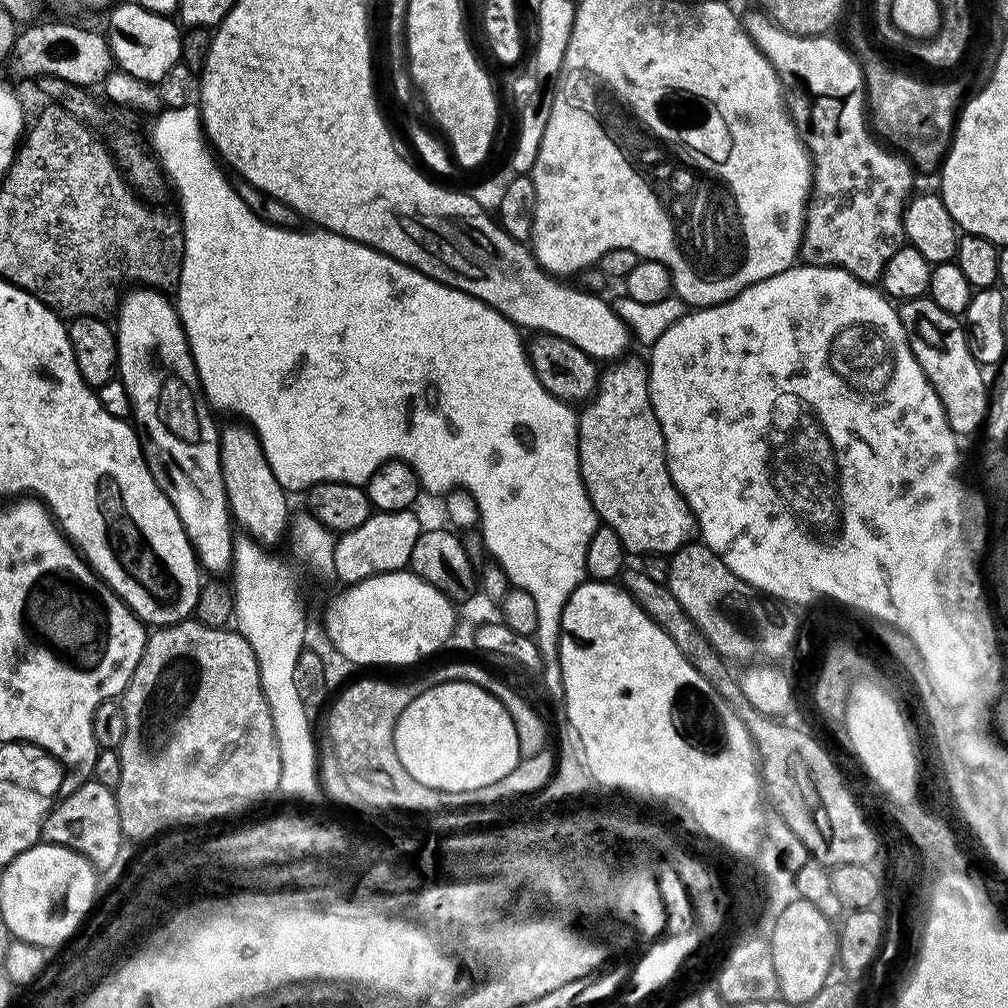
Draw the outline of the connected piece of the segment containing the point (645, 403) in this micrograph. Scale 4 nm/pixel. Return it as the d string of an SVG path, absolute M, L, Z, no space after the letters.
M620 358L615 362L609 363L608 368L599 373L596 381L596 390L594 395L583 405L584 409L579 409L578 423L576 426L576 437L578 438L578 454L580 455L580 473L582 474L582 482L584 489L588 492L588 497L592 503L597 517L603 523L609 524L618 534L618 538L622 538L625 549L629 553L632 552L665 552L671 554L676 552L682 545L693 543L694 537L698 532L696 515L690 510L690 506L684 500L682 493L674 486L674 482L670 478L670 470L668 469L668 460L664 457L664 435L658 426L658 418L654 414L654 410L650 406L650 398L648 397L648 369L645 361L628 360L629 358Z

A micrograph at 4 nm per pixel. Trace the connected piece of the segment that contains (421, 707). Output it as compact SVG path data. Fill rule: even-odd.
M457 680L427 688L410 702L410 706L406 706L406 710L402 710L396 723L394 746L398 762L402 762L406 774L410 774L410 778L414 778L421 789L433 788L443 792L478 790L478 786L490 786L490 782L506 778L506 774L510 774L510 770L514 770L522 759L516 722L503 702L478 684Z

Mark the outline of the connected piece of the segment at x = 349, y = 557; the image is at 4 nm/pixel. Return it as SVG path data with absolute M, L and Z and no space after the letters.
M413 509L390 513L373 513L362 525L346 533L341 533L336 540L334 552L333 575L338 576L344 583L356 583L378 572L401 571L410 561L414 543L417 542L422 528L416 519Z

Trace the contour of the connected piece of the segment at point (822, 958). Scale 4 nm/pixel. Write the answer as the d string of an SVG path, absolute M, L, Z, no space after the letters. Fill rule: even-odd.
M797 898L777 918L776 924L770 928L770 934L771 971L776 972L779 995L789 1005L807 1006L810 998L814 998L814 994L818 994L818 990L822 990L822 986L829 983L833 975L832 967L836 968L838 964L838 932L833 921L824 917L818 906Z

